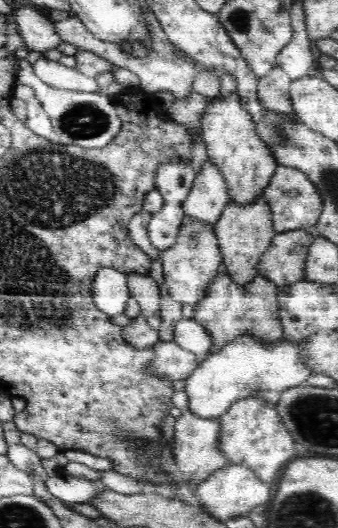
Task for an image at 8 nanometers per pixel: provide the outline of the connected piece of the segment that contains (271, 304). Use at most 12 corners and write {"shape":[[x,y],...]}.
{"shape":[[217,276],[193,318],[211,336],[198,364],[240,336],[283,341],[278,292]]}

